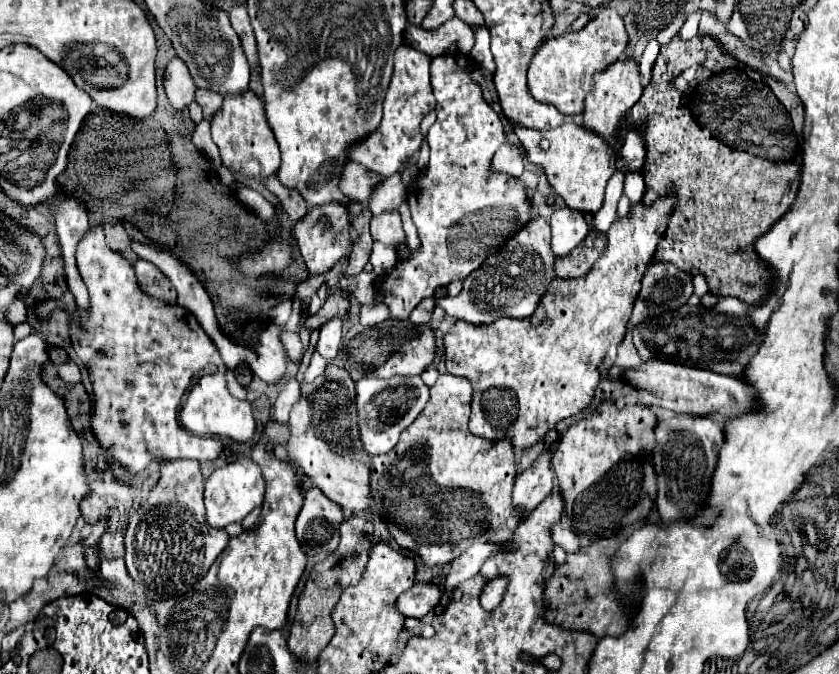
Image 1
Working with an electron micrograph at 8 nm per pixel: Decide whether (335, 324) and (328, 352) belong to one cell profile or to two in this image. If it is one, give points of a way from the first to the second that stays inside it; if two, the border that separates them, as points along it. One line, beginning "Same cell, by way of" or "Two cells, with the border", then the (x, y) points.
Same cell, by way of (322, 348)

